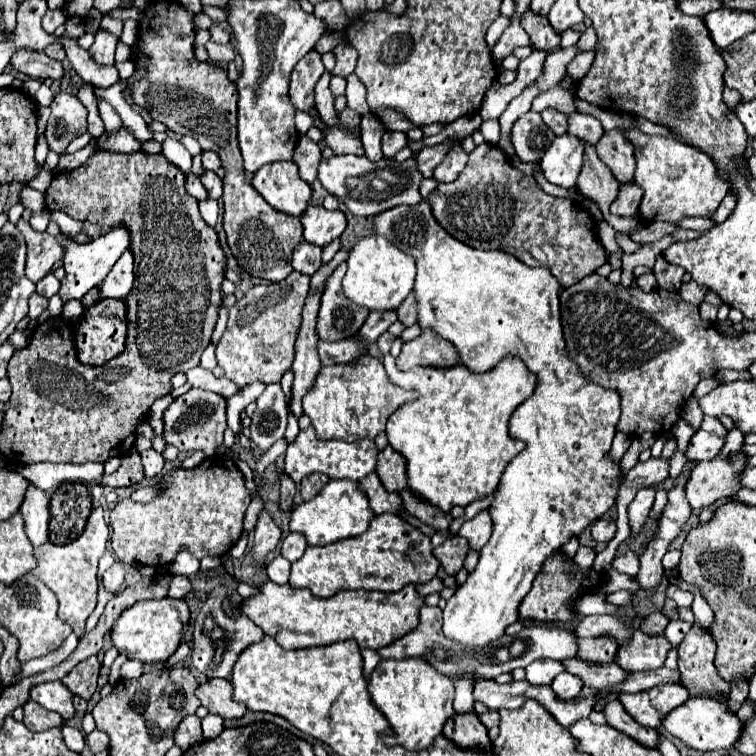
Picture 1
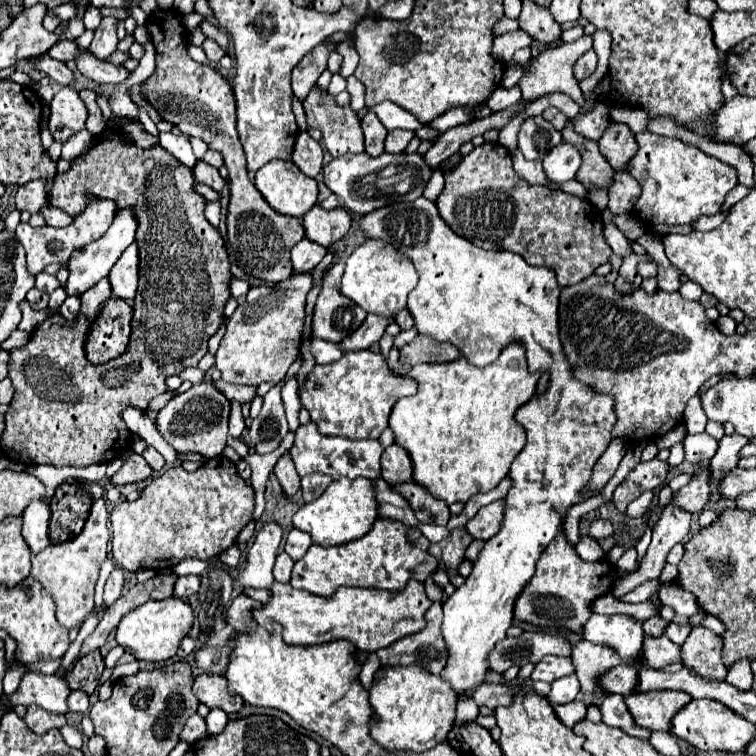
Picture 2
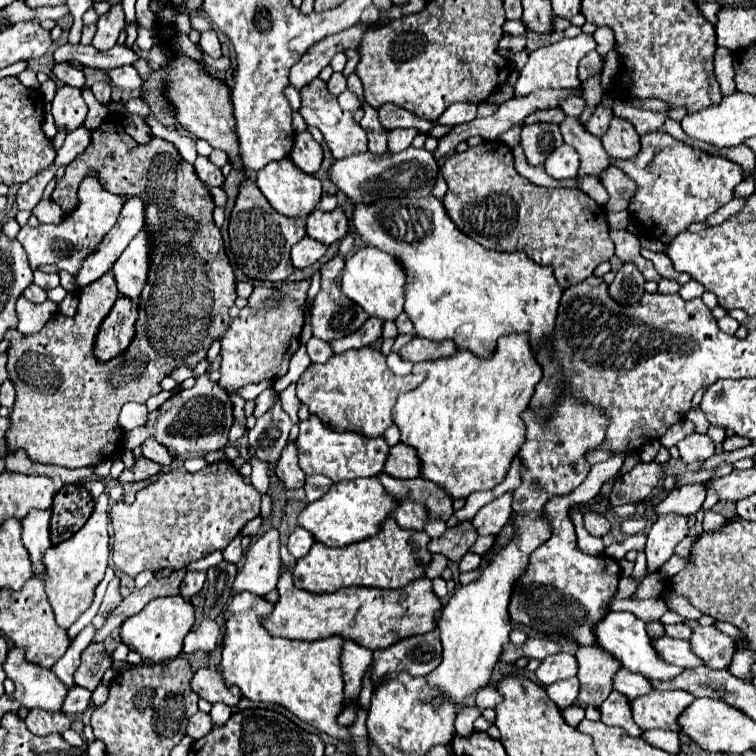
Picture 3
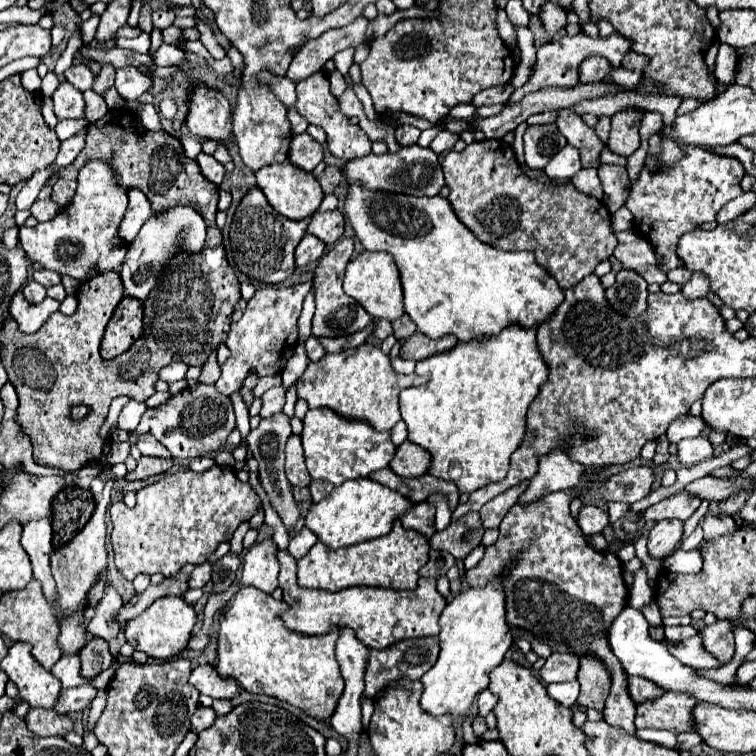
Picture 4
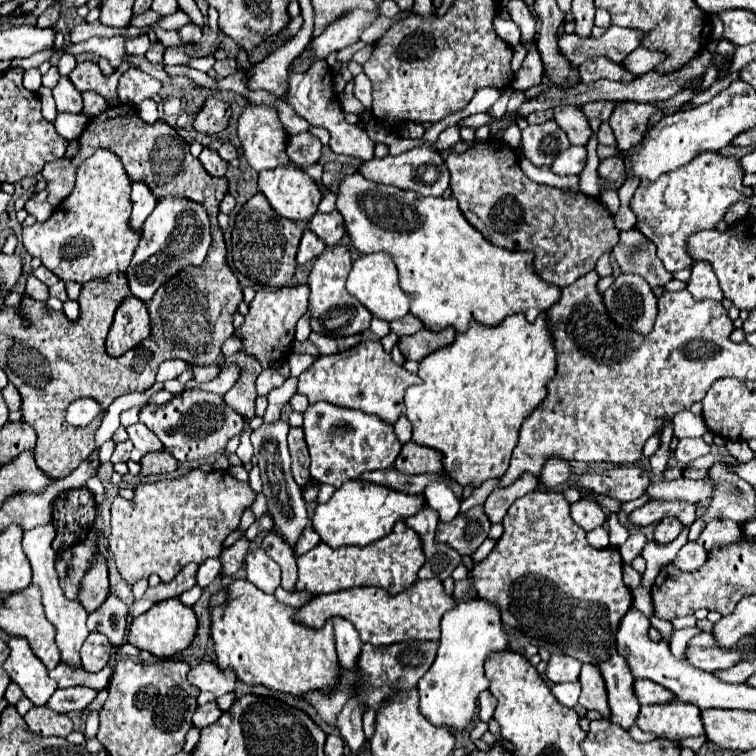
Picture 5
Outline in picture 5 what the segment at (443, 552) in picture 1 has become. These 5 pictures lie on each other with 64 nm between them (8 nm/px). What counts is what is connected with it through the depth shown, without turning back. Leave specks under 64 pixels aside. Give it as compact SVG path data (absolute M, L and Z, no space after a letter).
M480 506L464 514L458 514L456 520L440 522L436 542L446 542L462 556L470 556L488 538L488 532L490 532L490 520L484 512L484 506Z

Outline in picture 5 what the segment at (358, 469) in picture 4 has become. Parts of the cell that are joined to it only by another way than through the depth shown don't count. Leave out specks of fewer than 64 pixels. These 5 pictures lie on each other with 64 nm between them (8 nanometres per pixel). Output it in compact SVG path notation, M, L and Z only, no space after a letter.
M326 402L310 404L304 412L304 436L312 458L312 478L336 488L340 488L348 480L358 478L362 472L392 468L402 448L400 440L394 434L394 424L388 424L378 416L360 410L342 408Z

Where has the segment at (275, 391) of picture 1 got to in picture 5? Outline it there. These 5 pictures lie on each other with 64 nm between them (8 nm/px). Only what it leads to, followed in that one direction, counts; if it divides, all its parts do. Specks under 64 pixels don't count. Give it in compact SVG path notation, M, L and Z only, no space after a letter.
M278 420L276 424L262 424L258 430L252 430L250 440L254 446L254 456L258 460L260 466L260 476L262 476L262 484L264 484L264 496L268 500L268 512L274 518L278 530L282 532L282 536L286 538L286 544L292 548L296 548L296 542L300 540L306 524L308 524L308 510L306 510L306 502L302 498L302 488L296 484L296 480L292 480L292 470L290 470L290 452L288 452L288 422L286 420Z

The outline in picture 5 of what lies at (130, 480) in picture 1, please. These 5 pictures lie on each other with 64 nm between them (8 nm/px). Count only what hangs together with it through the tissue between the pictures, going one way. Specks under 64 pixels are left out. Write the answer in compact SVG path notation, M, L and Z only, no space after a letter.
M162 448L160 452L142 456L140 464L142 464L142 476L164 474L164 472L170 474L170 472L176 472L176 468L178 468L178 460L166 448Z

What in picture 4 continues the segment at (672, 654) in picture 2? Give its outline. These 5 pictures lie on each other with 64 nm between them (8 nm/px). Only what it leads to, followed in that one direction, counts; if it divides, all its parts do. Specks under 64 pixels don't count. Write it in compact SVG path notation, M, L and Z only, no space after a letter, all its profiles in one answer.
M700 634L684 640L682 644L678 644L676 648L668 646L668 650L682 662L688 664L696 670L710 670L710 668L720 668L720 660L716 660L716 656L708 656L708 652L704 652L704 644L700 640Z

